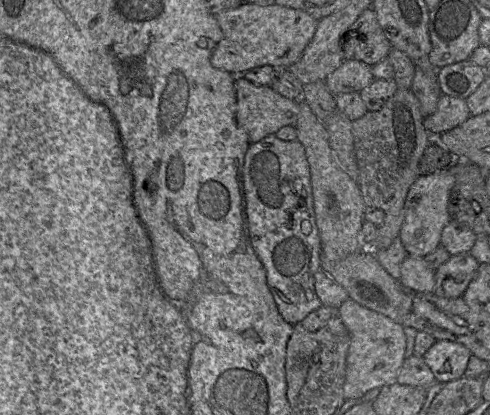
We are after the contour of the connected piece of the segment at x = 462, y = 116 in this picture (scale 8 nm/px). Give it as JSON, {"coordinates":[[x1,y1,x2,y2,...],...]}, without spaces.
{"coordinates":[[441,95,434,113,425,116,424,127,432,137,439,136,459,126,470,116,465,99]]}

